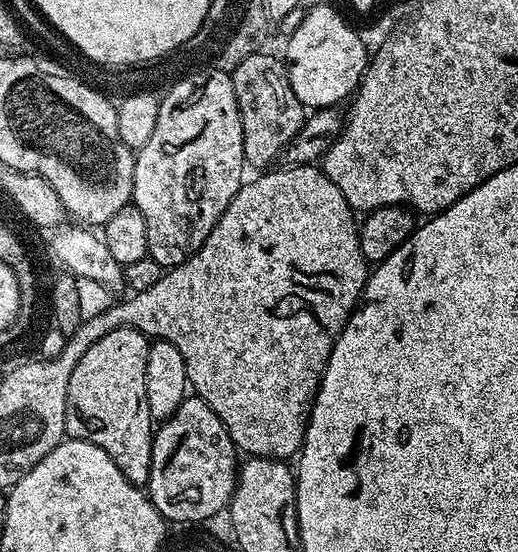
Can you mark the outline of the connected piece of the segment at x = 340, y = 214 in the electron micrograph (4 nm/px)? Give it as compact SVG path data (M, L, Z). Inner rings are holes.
M288 165L285 166L285 171L270 171L272 169L265 170L265 175L260 175L256 180L245 182L240 188L240 192L236 194L230 201L230 205L222 213L220 220L214 225L214 229L210 233L210 237L206 237L206 241L200 246L194 254L191 255L185 263L179 263L177 267L165 270L164 276L158 281L158 285L150 285L150 289L145 291L135 292L125 303L120 301L113 302L112 306L106 309L106 313L100 313L98 317L92 317L84 322L81 322L80 327L73 335L67 336L63 349L58 353L58 357L54 358L54 365L52 365L52 371L50 371L50 381L52 381L52 387L56 389L56 393L67 393L68 382L70 381L70 373L74 373L74 365L78 365L78 361L82 361L82 353L86 353L86 349L90 349L90 345L94 345L94 341L98 341L102 337L106 337L106 333L110 333L114 329L119 327L133 327L135 331L140 331L143 335L151 337L156 341L163 341L165 343L173 343L178 349L178 353L182 353L182 361L186 365L186 373L188 374L188 382L191 390L204 402L210 409L214 409L214 413L222 421L224 428L228 430L228 435L232 438L232 442L236 444L237 448L241 452L245 451L245 456L255 457L258 459L279 459L281 461L288 461L299 452L300 448L304 445L304 434L308 428L308 419L312 415L312 405L316 401L316 394L320 391L320 383L324 380L324 371L328 368L328 358L332 352L332 347L336 343L336 338L342 333L342 329L348 324L348 318L356 310L358 304L361 302L364 294L364 285L368 282L368 276L370 274L369 264L364 261L364 254L360 248L360 232L358 230L358 219L354 214L354 208L346 201L346 197L342 197L342 189L338 189L338 185L334 185L334 181L330 181L330 177L324 174L323 170L316 165Z

